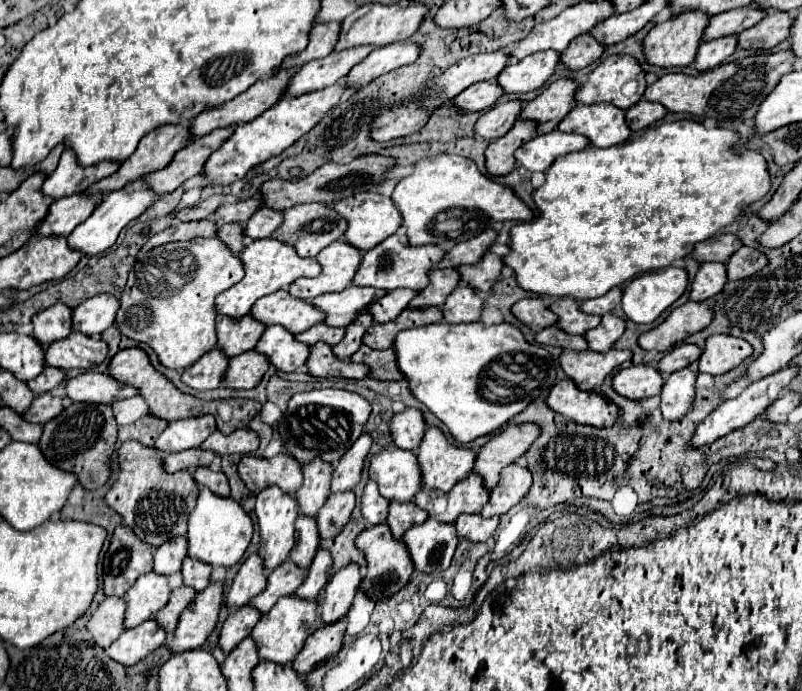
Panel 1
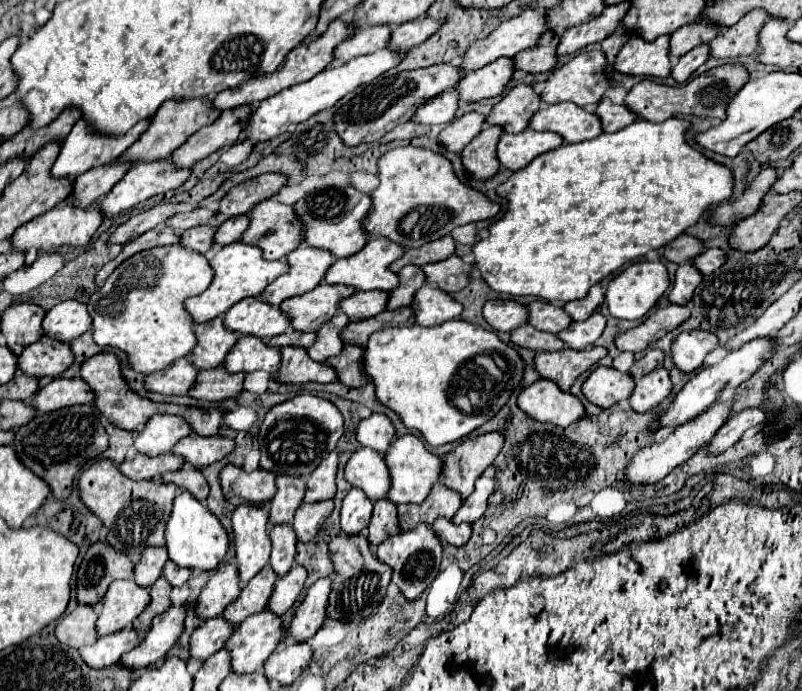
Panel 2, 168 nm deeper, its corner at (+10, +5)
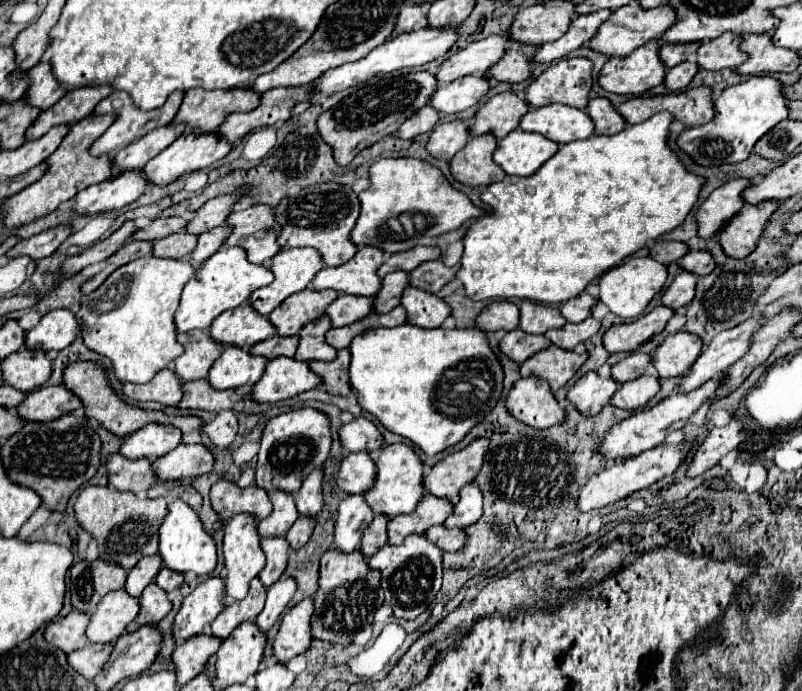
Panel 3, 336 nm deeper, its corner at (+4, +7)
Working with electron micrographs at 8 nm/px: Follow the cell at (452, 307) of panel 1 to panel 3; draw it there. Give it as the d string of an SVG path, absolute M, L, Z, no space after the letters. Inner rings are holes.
M406 286L400 304L406 308L406 322L420 328L438 328L450 316L444 300L412 286Z

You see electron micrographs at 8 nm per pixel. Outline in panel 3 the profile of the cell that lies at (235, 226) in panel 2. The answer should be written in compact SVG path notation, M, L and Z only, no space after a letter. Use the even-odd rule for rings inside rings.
M220 226L220 228L214 228L214 230L208 230L208 232L200 234L196 248L190 252L190 260L194 264L202 264L206 258L210 258L222 246L228 232L230 232L228 228Z

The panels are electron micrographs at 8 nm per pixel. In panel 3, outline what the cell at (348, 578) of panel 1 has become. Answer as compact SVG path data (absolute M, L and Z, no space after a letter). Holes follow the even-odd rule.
M312 598L302 600L288 612L284 612L280 620L278 634L272 642L272 654L276 662L286 664L290 658L308 650L312 636L310 636L310 616L314 612Z

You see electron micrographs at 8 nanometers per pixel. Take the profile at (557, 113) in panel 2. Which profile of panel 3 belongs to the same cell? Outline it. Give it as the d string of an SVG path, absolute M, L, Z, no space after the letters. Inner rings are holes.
M548 104L544 108L532 108L522 116L522 122L518 124L518 130L524 132L538 132L542 136L546 136L548 140L556 142L556 144L568 144L574 140L584 140L588 136L592 136L594 132L594 124L590 120L590 116L584 110L566 106L566 104Z

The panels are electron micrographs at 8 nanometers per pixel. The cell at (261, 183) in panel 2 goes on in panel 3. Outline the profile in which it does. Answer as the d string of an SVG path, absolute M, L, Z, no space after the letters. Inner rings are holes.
M226 194L226 196L218 196L208 200L200 210L196 210L194 218L186 224L186 232L190 234L202 234L206 230L212 230L216 226L222 226L226 216L230 214L230 206L238 200L240 196L236 194Z

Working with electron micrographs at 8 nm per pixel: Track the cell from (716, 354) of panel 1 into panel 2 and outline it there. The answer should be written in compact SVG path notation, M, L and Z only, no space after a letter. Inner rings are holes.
M682 332L672 344L672 360L682 372L694 372L704 364L706 354L716 350L720 344L712 332Z

